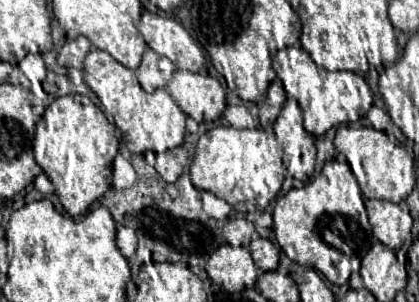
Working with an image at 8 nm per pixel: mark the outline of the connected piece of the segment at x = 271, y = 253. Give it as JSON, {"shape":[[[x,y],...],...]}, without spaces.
{"shape":[[[257,237],[257,239],[251,241],[249,249],[251,249],[255,265],[261,271],[275,271],[277,269],[277,265],[279,265],[279,249],[269,239]]]}

